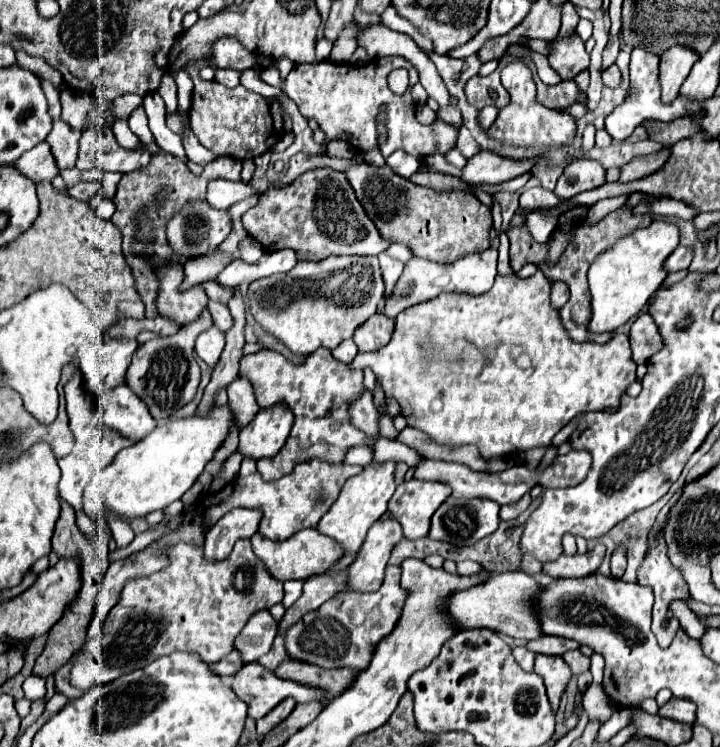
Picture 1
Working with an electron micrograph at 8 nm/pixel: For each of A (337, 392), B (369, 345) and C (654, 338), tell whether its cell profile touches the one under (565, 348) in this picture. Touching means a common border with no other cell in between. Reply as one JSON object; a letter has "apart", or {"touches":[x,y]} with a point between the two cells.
{"A":{"touches":[354,369]},"B":{"touches":[386,344]},"C":{"touches":[631,351]}}

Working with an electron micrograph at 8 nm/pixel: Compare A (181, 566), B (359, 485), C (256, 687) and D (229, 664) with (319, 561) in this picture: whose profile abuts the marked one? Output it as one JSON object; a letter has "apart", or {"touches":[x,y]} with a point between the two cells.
{"A":{"touches":[264,562]},"B":{"touches":[332,539]},"C":"apart","D":"apart"}

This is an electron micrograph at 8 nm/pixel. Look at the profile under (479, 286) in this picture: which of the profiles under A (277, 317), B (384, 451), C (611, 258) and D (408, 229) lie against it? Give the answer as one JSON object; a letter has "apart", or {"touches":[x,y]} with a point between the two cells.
{"A":{"touches":[380,303]},"B":"apart","C":"apart","D":{"touches":[451,261]}}

